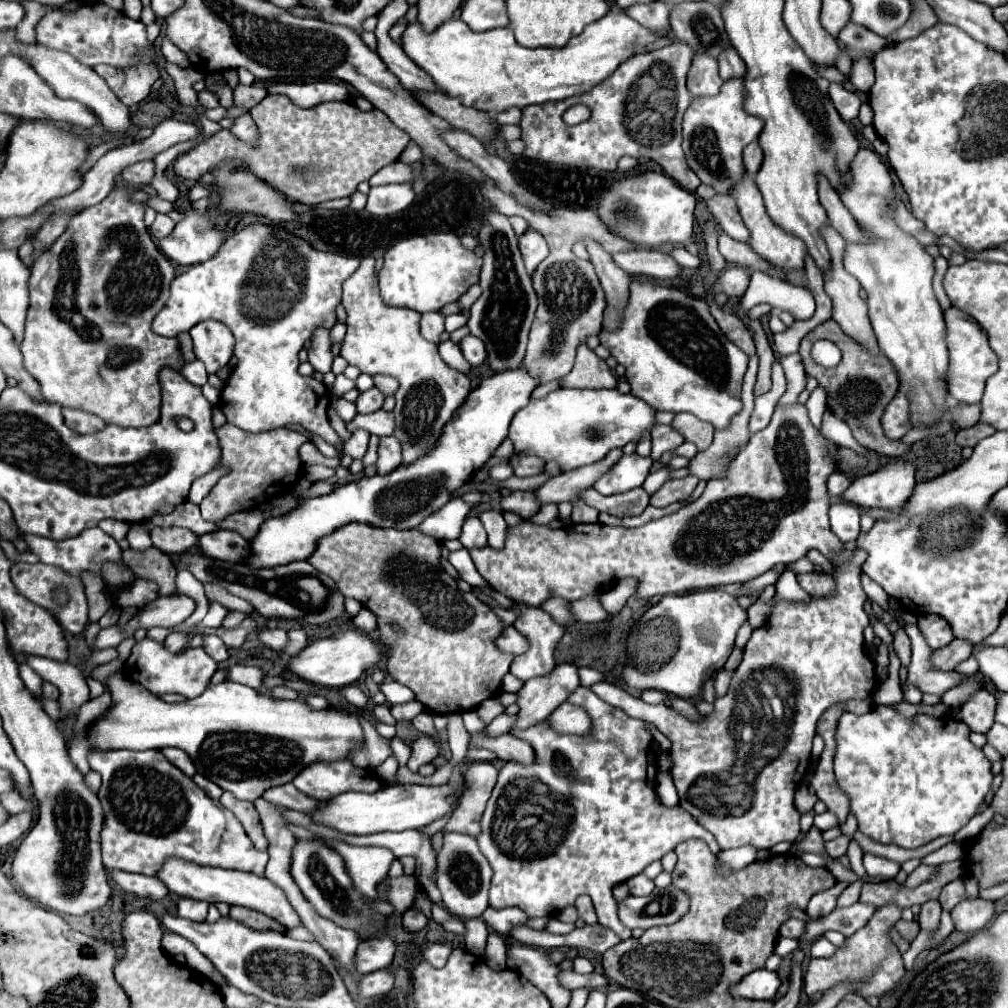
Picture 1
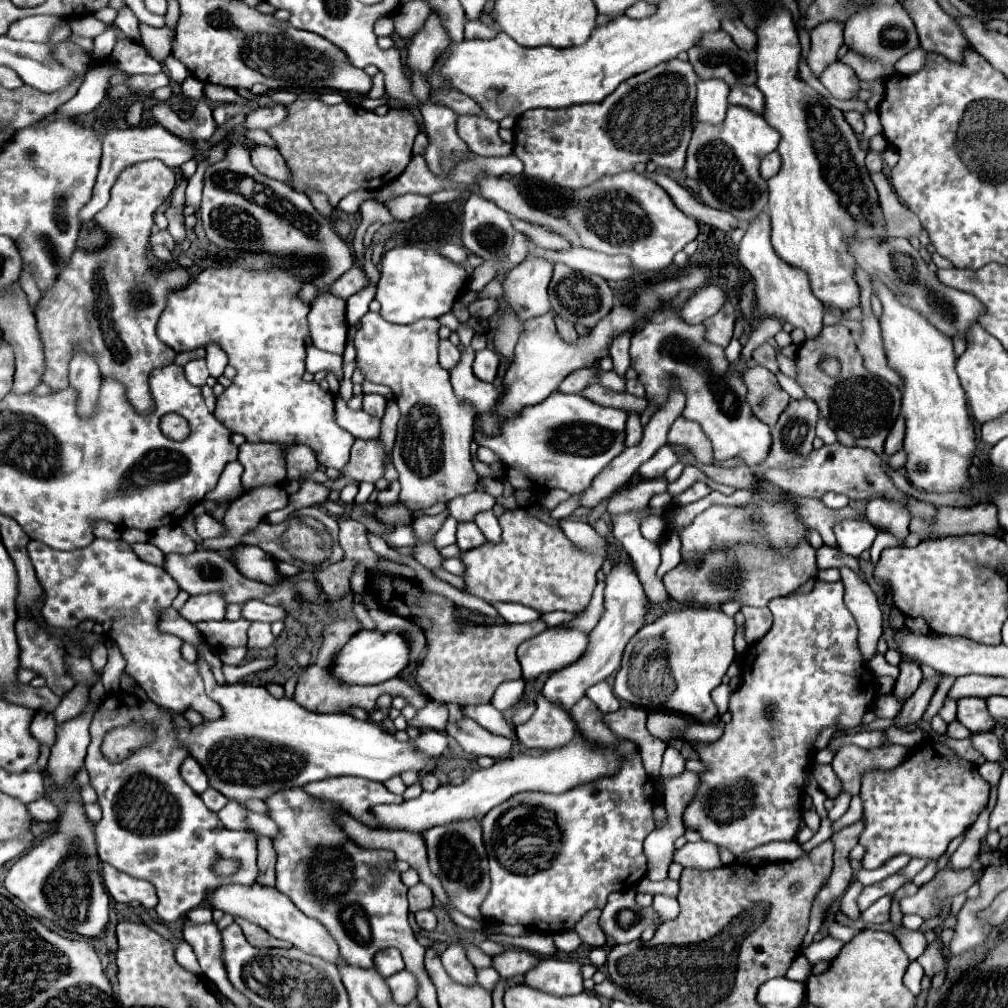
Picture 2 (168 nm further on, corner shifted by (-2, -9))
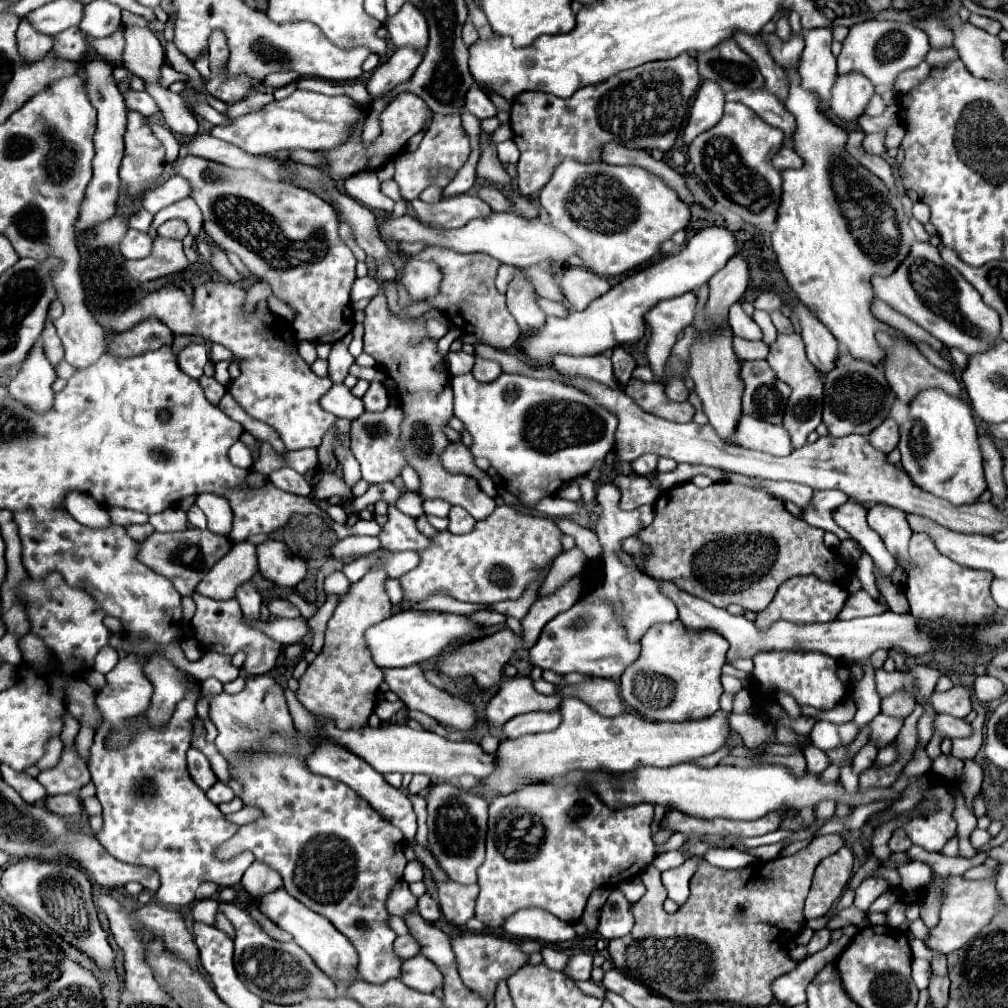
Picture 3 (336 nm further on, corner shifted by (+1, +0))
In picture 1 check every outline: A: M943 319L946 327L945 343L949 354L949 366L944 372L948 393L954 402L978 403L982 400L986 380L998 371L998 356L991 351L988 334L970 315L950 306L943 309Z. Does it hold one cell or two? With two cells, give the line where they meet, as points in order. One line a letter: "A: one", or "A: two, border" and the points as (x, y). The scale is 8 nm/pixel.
A: one

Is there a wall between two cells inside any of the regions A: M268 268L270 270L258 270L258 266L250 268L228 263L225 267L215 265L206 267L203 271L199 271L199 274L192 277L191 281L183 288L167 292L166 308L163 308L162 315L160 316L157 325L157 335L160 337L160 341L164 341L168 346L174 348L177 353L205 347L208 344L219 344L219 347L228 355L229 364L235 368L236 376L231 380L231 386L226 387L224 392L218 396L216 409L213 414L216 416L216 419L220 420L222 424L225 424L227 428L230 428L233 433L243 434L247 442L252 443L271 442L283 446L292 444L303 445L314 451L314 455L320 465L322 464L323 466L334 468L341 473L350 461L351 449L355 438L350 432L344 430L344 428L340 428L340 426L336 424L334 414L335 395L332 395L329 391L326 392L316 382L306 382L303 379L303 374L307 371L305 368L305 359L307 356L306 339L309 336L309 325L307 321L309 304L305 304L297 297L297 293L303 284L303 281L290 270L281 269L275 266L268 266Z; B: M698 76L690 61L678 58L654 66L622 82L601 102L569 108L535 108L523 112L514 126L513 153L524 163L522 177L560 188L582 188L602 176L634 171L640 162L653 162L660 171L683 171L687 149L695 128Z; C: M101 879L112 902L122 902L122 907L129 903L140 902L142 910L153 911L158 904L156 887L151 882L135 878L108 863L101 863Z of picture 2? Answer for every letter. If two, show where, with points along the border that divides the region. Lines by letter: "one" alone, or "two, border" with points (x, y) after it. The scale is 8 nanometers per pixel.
A: one
B: one
C: one

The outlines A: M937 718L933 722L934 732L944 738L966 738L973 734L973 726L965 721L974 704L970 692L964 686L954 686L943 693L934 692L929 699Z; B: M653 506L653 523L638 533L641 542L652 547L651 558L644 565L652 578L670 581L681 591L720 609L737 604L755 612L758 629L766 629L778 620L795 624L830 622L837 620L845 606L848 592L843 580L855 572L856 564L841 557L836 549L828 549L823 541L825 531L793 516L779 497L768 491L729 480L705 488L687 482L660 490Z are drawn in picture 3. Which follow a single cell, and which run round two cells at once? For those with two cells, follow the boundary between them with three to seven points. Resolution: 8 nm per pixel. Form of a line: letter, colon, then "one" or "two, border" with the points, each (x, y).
A: two, border (937, 714), (945, 713), (963, 719)
B: two, border (842, 581), (823, 579), (814, 574), (793, 575), (776, 589), (768, 604), (756, 612)

